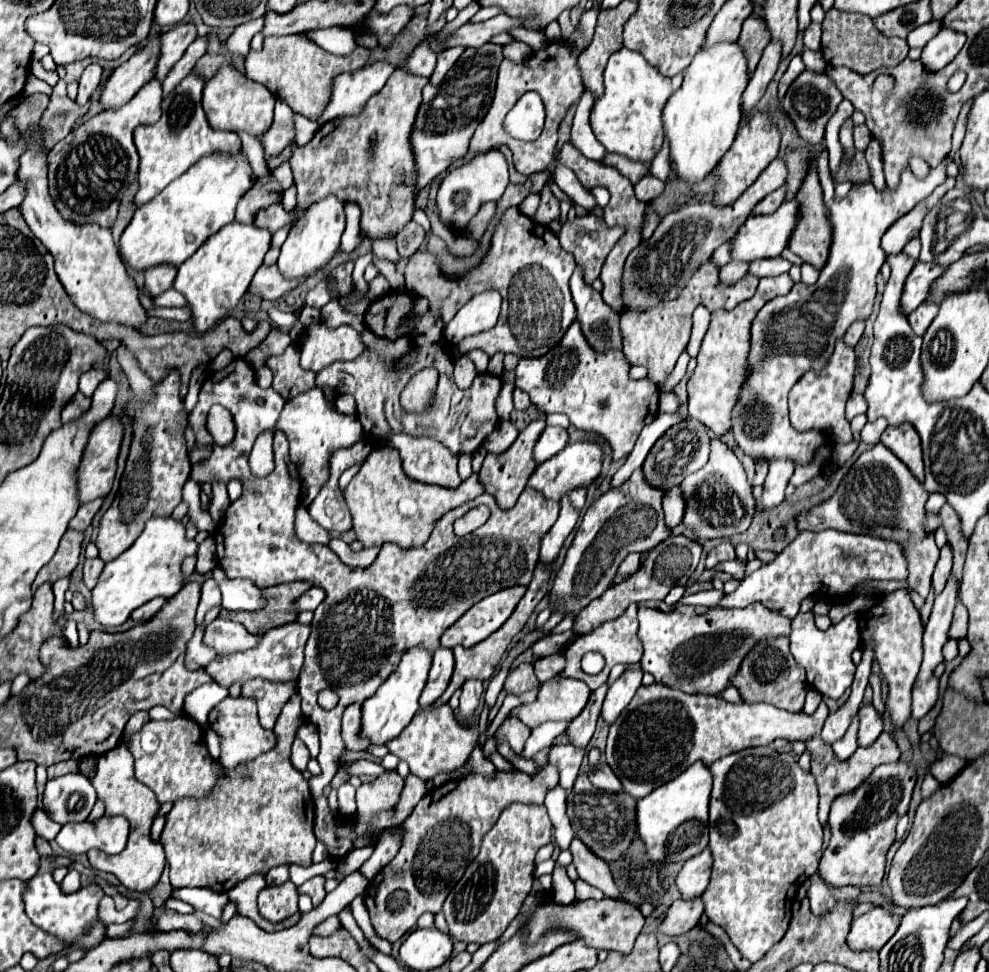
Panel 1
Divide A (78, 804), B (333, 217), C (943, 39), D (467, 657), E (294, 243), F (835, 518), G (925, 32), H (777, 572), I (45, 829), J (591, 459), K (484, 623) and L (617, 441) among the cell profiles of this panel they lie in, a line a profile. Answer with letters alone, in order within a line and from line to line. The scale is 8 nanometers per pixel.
A
B E
C
D
F
G
H
I
J
K
L

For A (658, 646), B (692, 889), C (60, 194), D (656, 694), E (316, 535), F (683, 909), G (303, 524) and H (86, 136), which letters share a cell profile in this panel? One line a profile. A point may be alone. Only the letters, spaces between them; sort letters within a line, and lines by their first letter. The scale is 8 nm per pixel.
A
B
C H
D
E G
F

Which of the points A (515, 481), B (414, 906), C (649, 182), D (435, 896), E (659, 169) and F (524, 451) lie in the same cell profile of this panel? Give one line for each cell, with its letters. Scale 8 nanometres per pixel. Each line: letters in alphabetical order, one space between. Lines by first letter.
A F
B D
C
E

